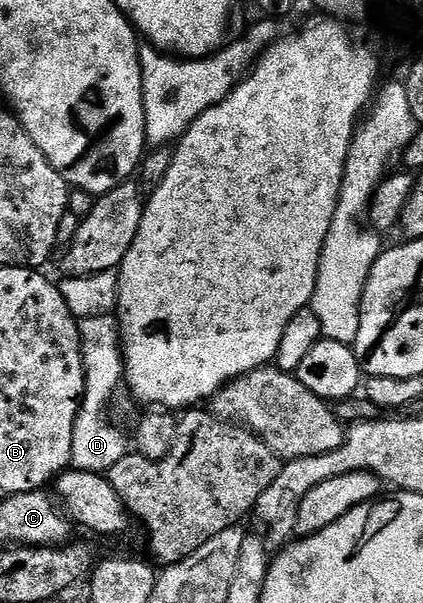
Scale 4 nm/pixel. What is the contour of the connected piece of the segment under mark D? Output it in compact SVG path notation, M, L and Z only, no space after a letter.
M111 314L78 319L79 339L83 345L85 392L79 405L79 415L73 428L71 466L76 470L106 475L129 453L129 434L115 423L115 397L124 385L123 347L119 323Z

